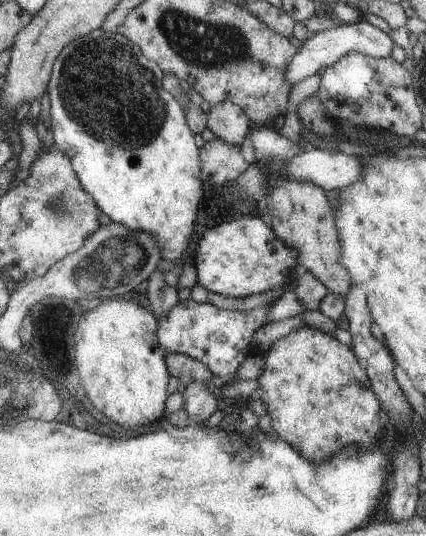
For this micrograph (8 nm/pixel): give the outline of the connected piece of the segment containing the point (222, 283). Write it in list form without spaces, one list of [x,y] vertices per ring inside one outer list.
[[[243,215],[204,229],[197,247],[193,252],[196,283],[206,288],[208,293],[229,297],[245,297],[282,286],[290,280],[290,272],[296,266],[299,254],[294,247],[283,244],[260,217]]]

